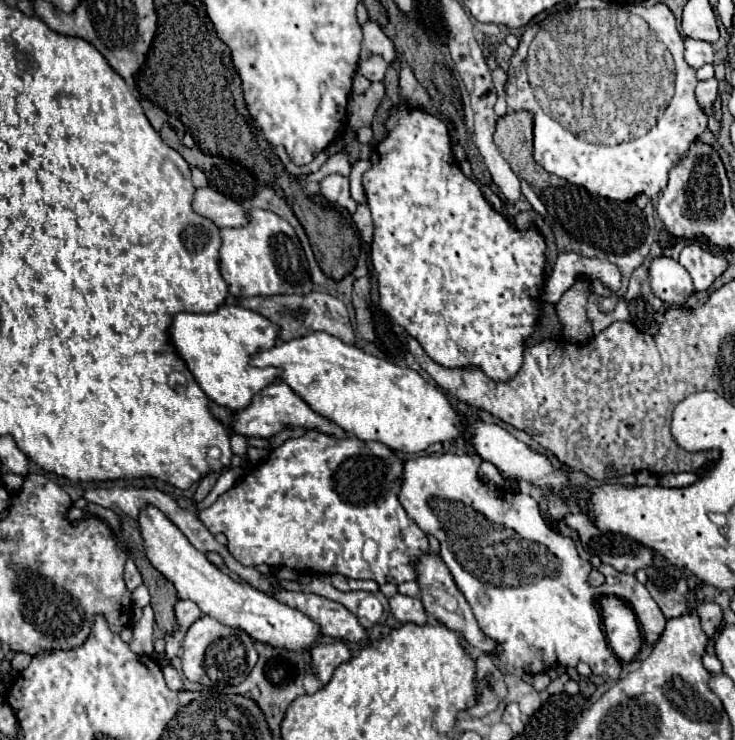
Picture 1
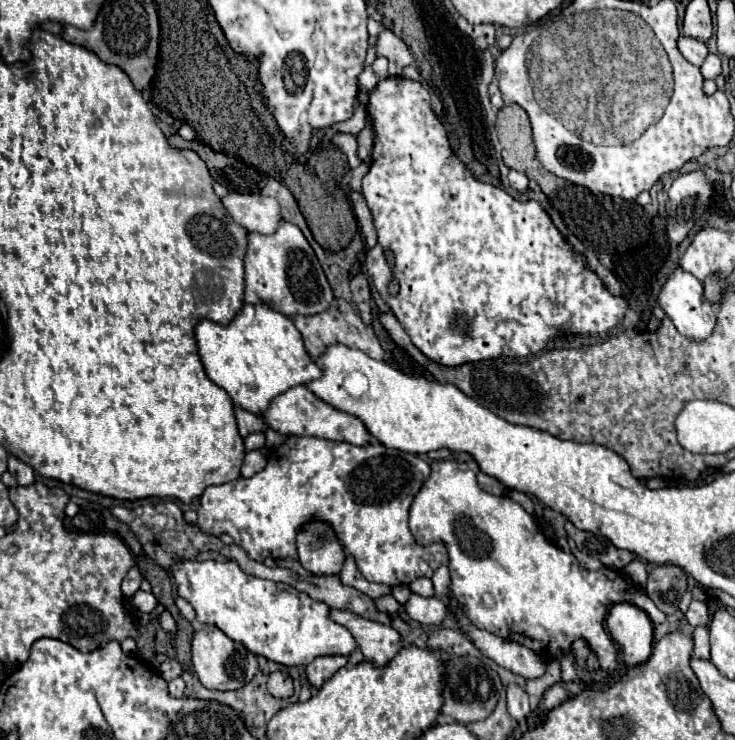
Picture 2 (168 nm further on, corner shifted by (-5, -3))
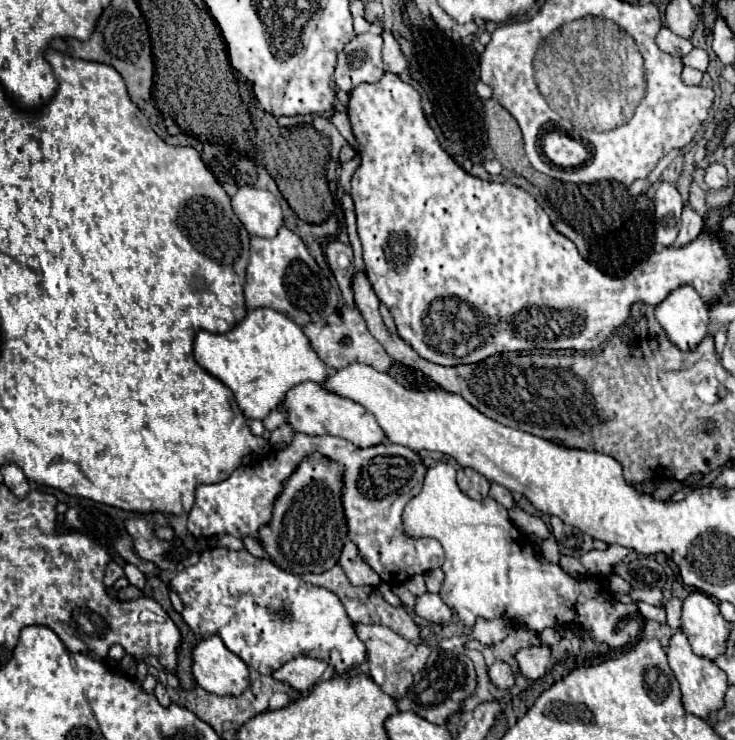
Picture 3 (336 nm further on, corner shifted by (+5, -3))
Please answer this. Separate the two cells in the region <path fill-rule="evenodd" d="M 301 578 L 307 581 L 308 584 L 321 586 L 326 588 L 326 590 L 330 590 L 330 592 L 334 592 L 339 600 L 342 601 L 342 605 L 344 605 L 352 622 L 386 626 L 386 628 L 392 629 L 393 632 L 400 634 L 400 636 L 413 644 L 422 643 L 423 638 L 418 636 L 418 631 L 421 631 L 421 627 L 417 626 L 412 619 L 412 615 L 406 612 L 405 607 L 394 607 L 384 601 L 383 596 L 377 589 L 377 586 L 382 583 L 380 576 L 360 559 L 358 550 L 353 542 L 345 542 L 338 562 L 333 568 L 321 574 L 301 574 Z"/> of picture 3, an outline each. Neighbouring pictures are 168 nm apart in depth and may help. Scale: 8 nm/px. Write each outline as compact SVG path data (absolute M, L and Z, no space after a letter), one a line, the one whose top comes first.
M345 542L337 563L342 567L343 572L346 573L346 577L353 586L377 587L382 583L380 576L360 559L353 542Z
M338 563L333 568L330 568L330 570L326 570L326 572L322 572L321 574L305 573L301 574L301 578L307 581L308 584L321 586L322 588L326 588L326 590L330 590L330 592L334 592L339 600L342 601L342 605L344 605L348 617L352 622L386 626L386 628L392 629L393 632L400 634L400 636L413 644L422 643L423 638L418 636L418 631L421 631L421 627L417 626L412 619L412 615L406 612L405 607L394 607L391 604L387 604L377 587L353 586Z

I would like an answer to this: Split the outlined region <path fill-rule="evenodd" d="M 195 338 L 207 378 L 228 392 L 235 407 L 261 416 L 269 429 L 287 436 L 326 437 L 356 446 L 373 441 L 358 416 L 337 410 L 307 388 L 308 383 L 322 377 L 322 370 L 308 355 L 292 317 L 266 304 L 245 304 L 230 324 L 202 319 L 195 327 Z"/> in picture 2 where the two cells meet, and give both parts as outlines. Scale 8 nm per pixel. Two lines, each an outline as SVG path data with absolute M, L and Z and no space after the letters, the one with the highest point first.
M245 304L227 325L202 319L195 327L195 338L207 378L228 392L235 407L248 410L257 416L264 414L279 394L293 386L307 385L322 377L322 370L308 355L302 334L296 328L292 317L276 312L266 304Z
M298 385L289 388L283 394L272 400L268 410L261 414L261 418L269 429L276 430L284 435L326 437L328 440L349 442L356 446L365 446L373 441L373 436L358 416L337 410L331 404L321 400L307 388L307 385Z

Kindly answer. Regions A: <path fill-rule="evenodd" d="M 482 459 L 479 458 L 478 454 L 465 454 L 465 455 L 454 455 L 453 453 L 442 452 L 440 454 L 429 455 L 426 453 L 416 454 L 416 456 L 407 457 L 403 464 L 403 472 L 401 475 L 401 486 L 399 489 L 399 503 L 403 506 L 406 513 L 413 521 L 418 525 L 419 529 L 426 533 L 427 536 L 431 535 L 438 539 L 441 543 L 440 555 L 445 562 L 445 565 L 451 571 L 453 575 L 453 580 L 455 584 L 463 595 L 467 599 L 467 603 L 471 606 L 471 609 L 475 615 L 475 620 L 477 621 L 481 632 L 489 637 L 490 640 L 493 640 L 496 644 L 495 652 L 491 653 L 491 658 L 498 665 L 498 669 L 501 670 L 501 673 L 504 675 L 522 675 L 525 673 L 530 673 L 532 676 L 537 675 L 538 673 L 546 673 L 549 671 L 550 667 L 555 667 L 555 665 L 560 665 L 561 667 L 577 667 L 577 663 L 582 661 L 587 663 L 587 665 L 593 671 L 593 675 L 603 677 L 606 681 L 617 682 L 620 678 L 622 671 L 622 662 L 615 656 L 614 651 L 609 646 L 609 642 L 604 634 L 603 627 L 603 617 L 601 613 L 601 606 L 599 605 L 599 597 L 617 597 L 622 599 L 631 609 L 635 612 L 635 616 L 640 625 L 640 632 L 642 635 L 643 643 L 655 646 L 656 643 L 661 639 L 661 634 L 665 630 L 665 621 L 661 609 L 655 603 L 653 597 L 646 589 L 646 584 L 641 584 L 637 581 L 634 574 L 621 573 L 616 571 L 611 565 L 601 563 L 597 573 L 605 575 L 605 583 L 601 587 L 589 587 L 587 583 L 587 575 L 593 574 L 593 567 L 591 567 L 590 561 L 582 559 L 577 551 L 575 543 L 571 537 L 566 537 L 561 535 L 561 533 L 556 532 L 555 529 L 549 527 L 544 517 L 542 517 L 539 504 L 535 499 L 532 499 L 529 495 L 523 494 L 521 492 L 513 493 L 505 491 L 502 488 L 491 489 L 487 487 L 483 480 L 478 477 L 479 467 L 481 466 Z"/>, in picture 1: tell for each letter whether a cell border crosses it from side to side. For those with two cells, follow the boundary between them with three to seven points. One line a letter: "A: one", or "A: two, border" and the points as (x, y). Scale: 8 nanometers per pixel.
A: one

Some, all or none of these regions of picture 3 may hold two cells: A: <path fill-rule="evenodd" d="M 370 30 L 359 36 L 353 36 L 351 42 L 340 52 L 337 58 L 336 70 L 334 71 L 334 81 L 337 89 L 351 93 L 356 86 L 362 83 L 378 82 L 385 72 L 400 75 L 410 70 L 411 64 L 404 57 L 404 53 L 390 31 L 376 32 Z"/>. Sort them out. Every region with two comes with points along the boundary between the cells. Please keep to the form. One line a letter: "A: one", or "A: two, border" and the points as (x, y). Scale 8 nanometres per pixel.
A: two, border (380, 32), (379, 34), (382, 39), (381, 60), (385, 71)

